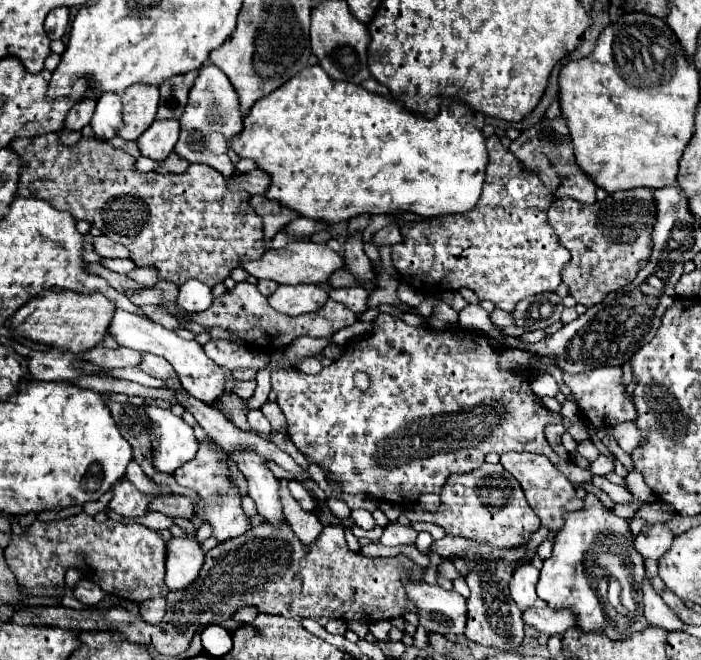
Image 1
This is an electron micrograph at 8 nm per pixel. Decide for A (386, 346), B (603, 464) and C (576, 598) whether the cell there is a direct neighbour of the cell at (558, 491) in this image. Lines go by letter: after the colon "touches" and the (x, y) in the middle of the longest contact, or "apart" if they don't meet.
A: touches (547, 458)
B: apart
C: touches (569, 511)

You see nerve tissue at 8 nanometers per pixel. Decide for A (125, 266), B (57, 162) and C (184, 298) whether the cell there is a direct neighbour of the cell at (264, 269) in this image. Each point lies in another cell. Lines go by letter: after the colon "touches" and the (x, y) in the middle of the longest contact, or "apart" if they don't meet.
A: apart
B: touches (253, 259)
C: apart

